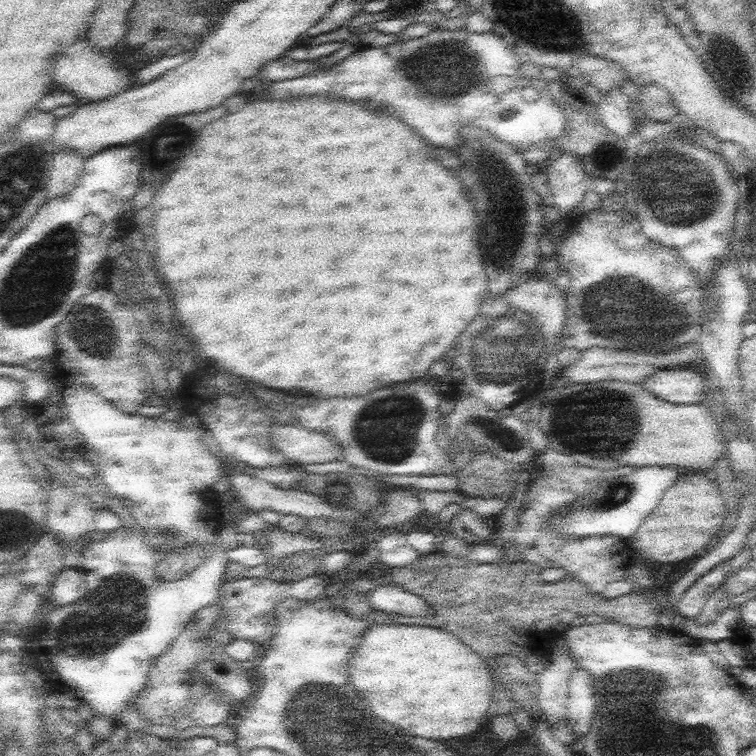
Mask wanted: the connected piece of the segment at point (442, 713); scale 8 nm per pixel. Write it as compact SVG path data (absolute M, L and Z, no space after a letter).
M404 624L371 625L362 642L350 658L351 683L370 702L374 716L388 724L400 726L410 736L424 736L432 740L448 740L476 732L490 719L493 697L493 671L477 652L472 652L463 640L451 632L430 626Z

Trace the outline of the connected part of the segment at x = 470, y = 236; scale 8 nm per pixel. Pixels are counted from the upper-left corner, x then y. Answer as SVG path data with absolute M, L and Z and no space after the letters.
M325 92L313 93L312 98L292 98L292 100L255 100L249 101L246 108L242 108L240 112L234 114L228 113L228 116L222 116L220 120L214 120L212 124L208 124L200 136L196 138L194 146L190 148L192 152L182 158L182 162L178 164L178 168L172 172L168 184L162 184L162 192L158 192L156 196L156 206L154 208L154 216L152 216L152 224L154 224L154 232L156 232L156 240L158 240L158 254L156 254L156 268L158 272L162 272L164 282L168 284L170 292L174 294L174 302L178 308L178 316L182 318L182 322L186 326L190 326L190 332L194 336L194 340L198 342L200 354L204 354L207 363L220 364L217 368L230 371L237 377L242 376L243 380L250 380L254 384L262 384L266 388L276 388L276 390L287 394L306 394L306 396L314 396L314 398L350 398L350 396L364 396L368 392L374 392L378 388L396 384L396 382L414 382L418 378L422 378L430 367L446 354L453 352L460 335L466 330L466 327L475 319L479 313L484 297L489 294L489 279L486 266L484 266L484 256L480 252L480 234L478 234L478 216L474 210L474 204L470 200L470 192L464 188L464 184L460 180L457 171L444 168L444 164L435 156L431 142L428 142L416 129L408 126L403 120L390 116L384 110L375 110L374 108L360 108L356 106L359 102L353 100L340 100L337 98L326 98Z

